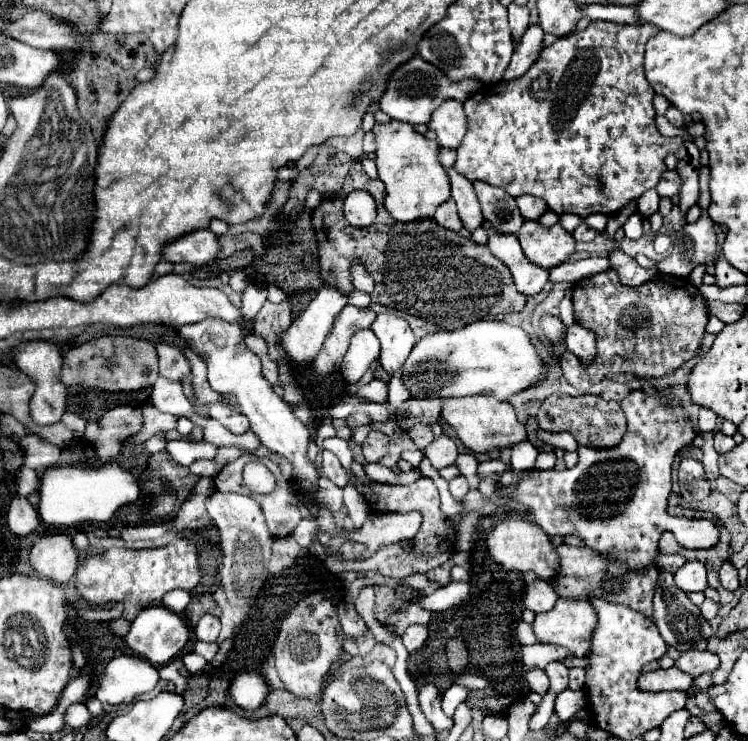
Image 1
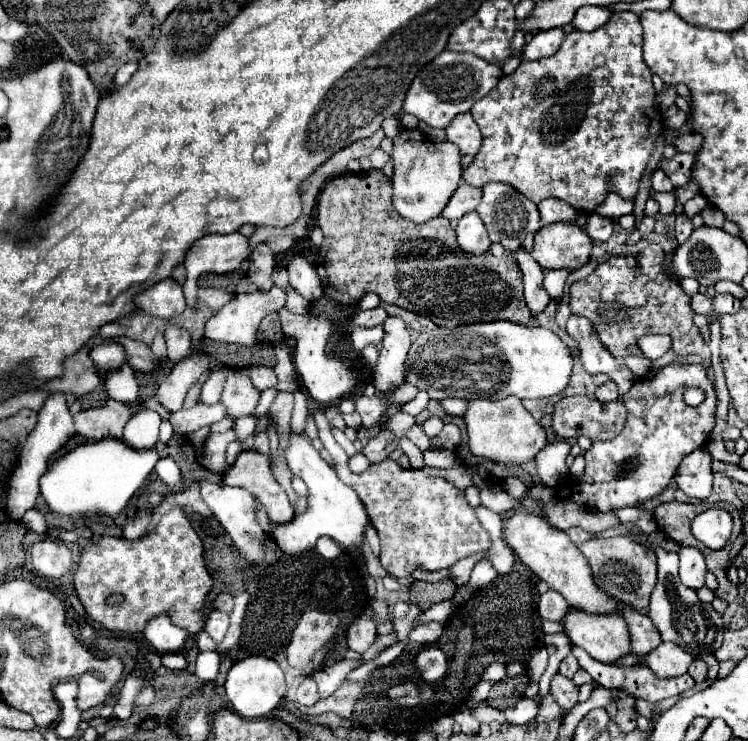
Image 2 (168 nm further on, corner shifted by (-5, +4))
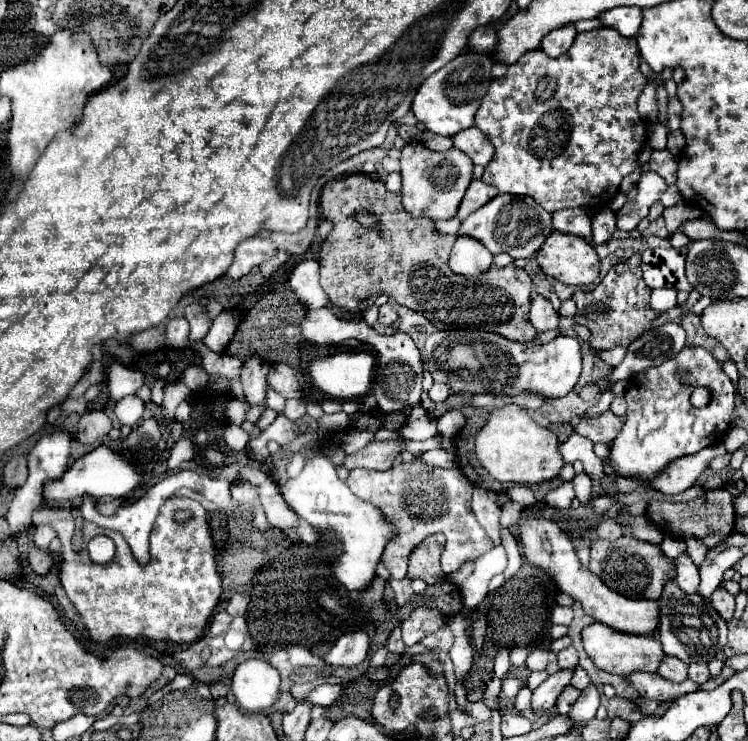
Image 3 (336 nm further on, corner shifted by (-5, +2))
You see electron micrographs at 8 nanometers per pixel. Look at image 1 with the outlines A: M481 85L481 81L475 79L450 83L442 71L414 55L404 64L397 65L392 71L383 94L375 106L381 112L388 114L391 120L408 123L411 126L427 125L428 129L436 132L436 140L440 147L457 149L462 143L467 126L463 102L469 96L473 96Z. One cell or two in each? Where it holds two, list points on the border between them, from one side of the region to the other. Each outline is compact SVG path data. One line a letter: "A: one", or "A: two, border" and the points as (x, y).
A: two, border (462, 103), (457, 99), (447, 98), (430, 114), (427, 125)

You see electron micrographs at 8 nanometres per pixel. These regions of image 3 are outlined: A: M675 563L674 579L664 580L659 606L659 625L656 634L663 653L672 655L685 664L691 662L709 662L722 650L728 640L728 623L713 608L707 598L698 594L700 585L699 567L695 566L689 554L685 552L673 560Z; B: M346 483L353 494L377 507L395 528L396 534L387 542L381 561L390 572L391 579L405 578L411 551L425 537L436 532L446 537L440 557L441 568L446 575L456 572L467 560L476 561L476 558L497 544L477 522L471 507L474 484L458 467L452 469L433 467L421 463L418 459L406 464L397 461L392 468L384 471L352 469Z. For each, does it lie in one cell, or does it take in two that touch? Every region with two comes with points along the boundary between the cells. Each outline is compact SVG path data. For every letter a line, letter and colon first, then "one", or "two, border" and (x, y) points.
A: two, border (674, 579), (678, 587), (684, 592), (697, 593)
B: one

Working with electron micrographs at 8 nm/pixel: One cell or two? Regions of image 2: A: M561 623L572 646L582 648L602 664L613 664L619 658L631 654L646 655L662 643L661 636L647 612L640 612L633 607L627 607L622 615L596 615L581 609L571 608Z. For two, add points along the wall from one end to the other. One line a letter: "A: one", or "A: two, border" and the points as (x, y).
A: two, border (622, 615), (627, 624), (632, 653)

